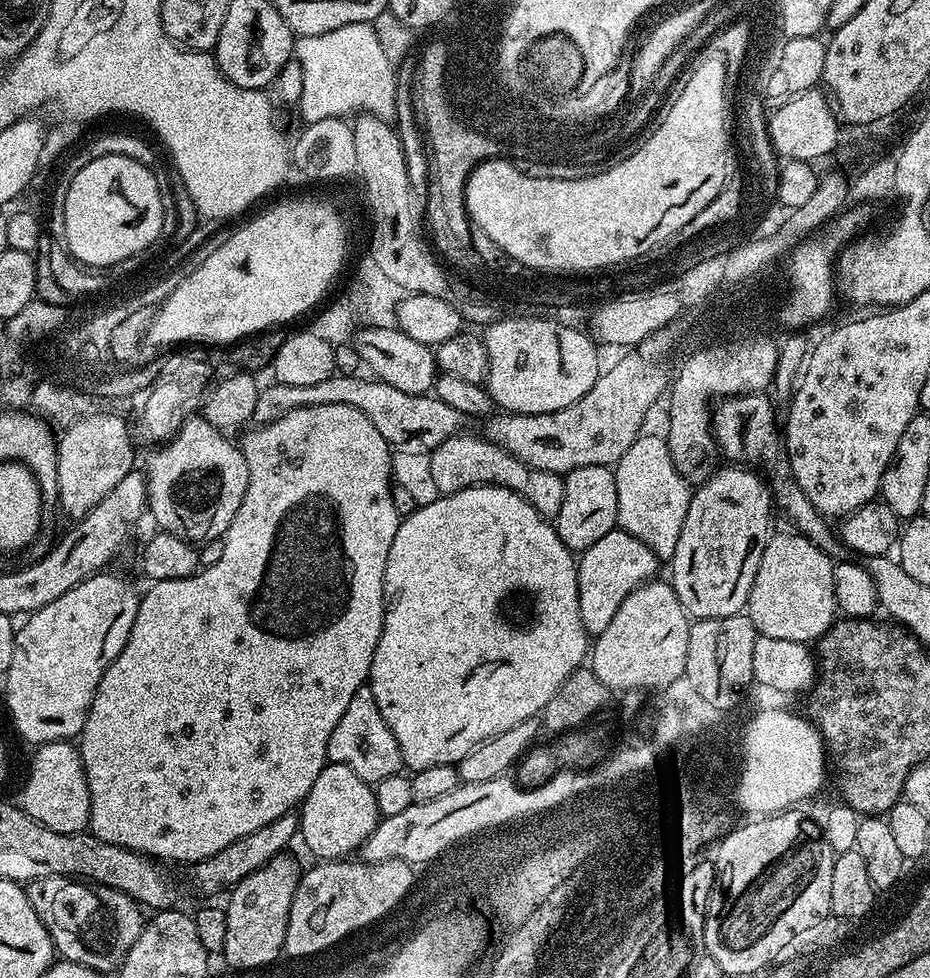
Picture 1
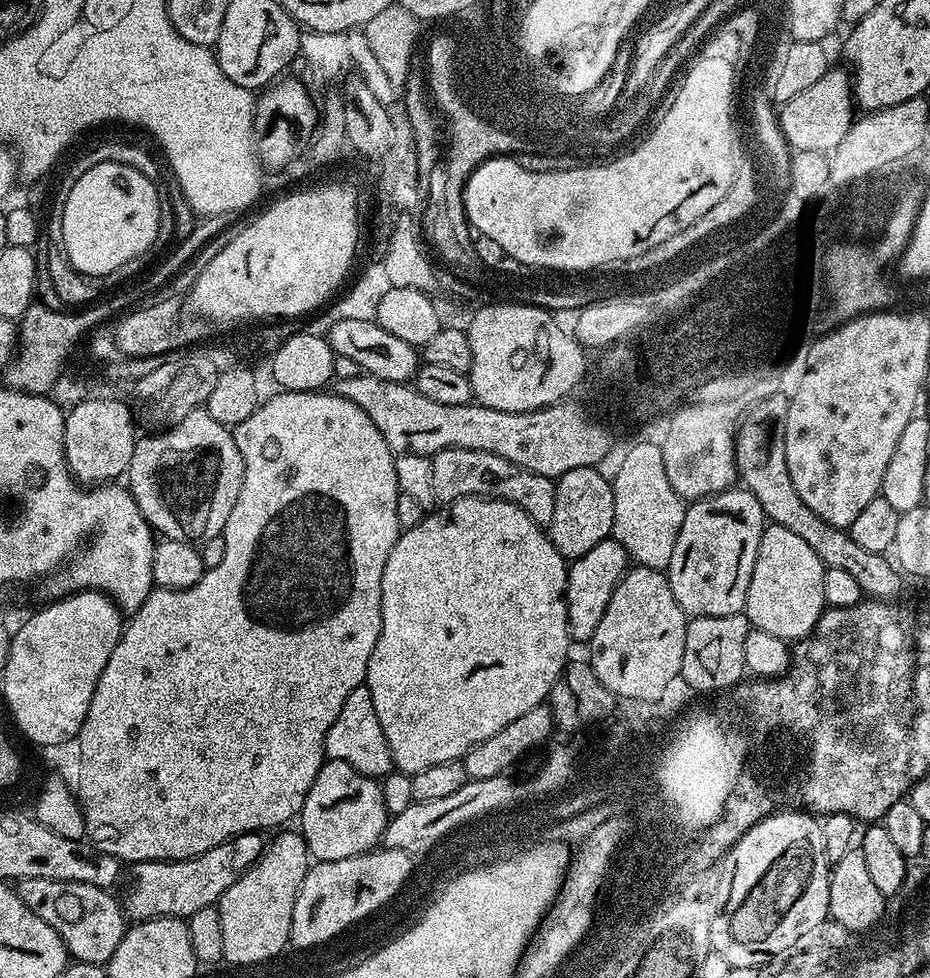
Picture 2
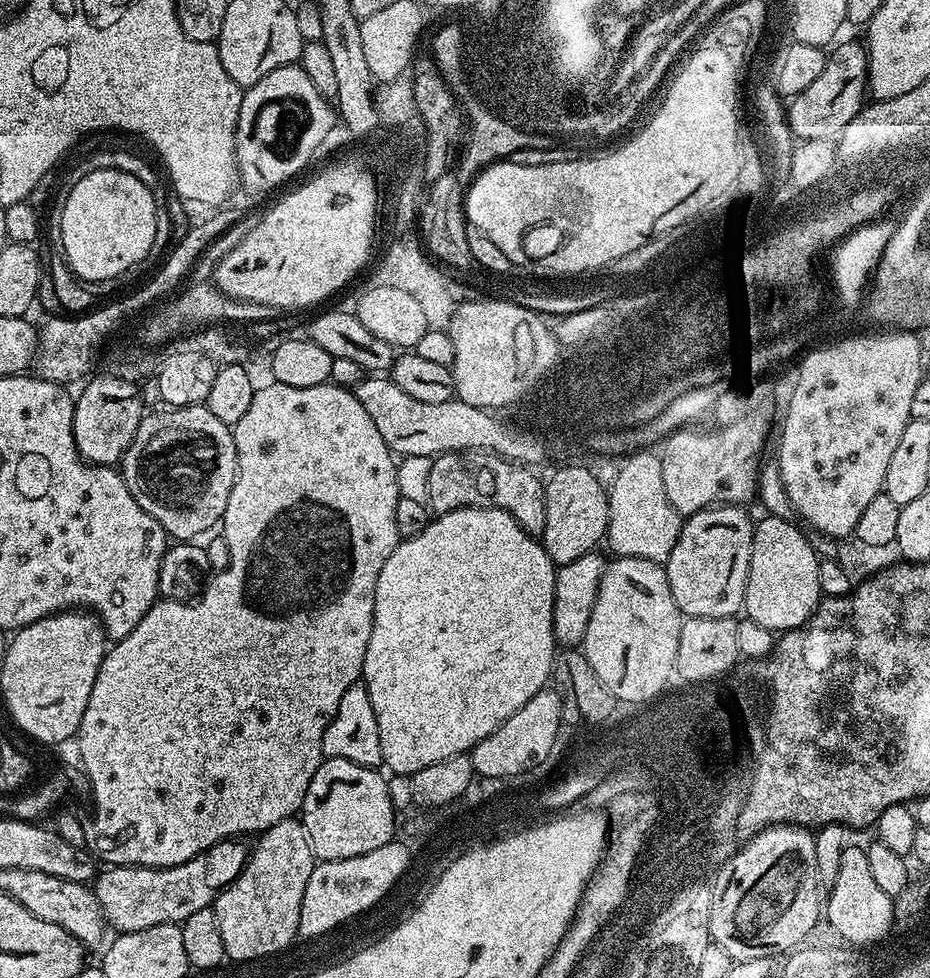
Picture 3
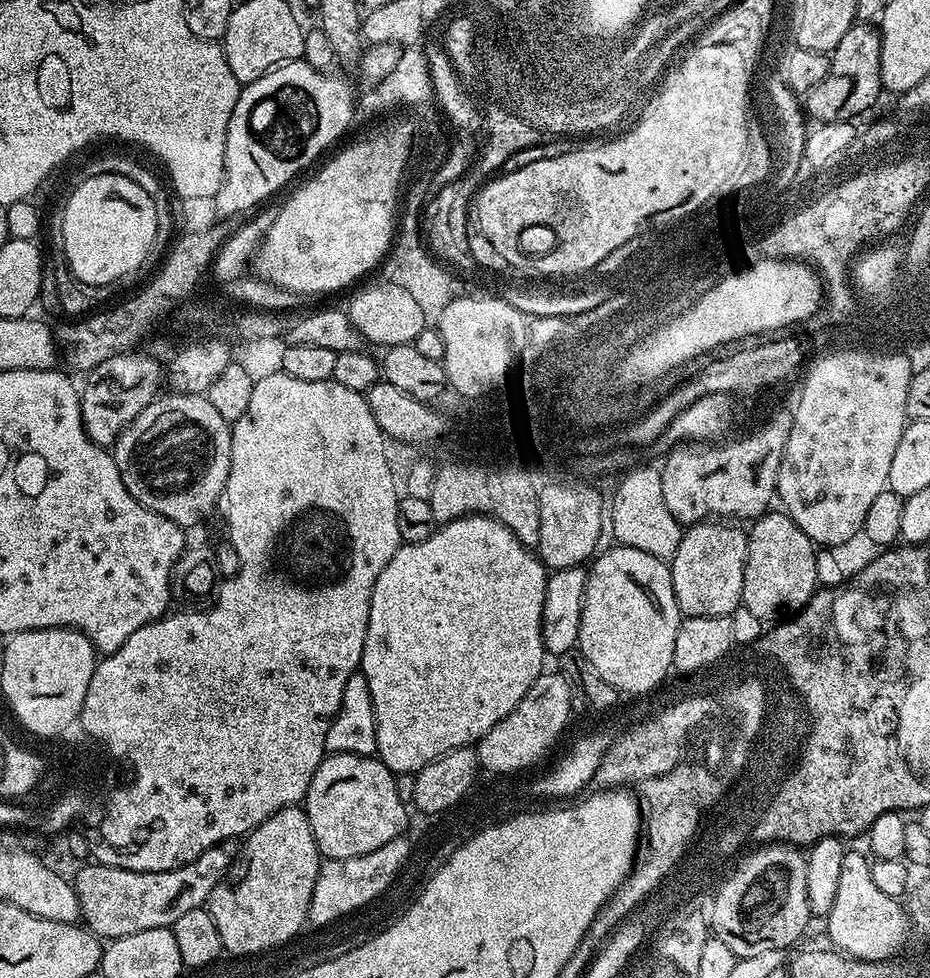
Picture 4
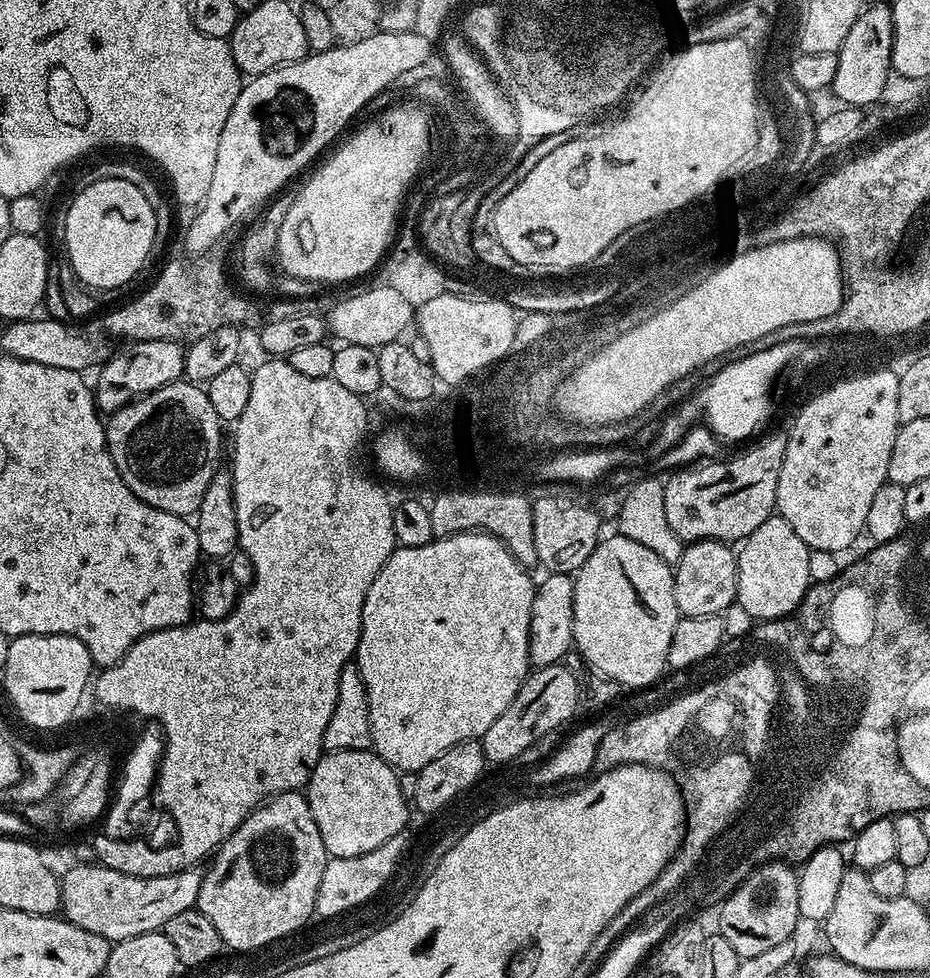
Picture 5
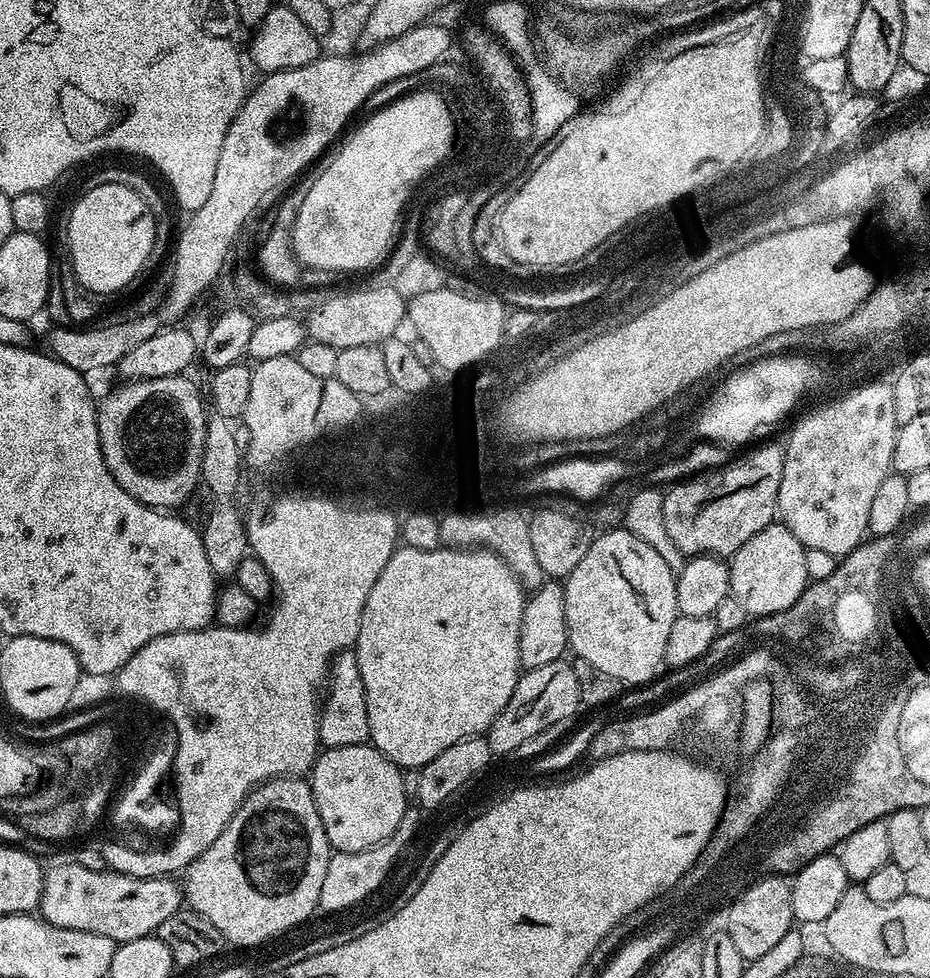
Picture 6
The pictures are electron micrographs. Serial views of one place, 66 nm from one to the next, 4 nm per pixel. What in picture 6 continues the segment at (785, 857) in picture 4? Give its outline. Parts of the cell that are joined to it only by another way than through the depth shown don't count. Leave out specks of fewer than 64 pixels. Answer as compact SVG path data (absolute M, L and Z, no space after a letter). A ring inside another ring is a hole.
M765 876L749 885L727 905L726 931L730 938L734 938L734 946L738 946L738 954L742 954L746 962L762 958L762 954L768 953L773 946L778 946L778 942L782 942L787 932L793 931L791 893L791 883L785 877Z

